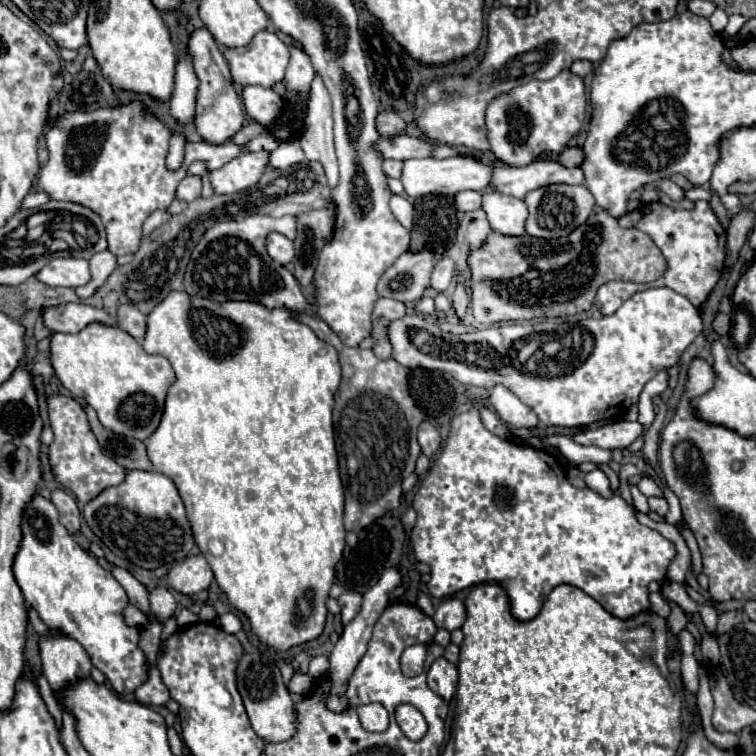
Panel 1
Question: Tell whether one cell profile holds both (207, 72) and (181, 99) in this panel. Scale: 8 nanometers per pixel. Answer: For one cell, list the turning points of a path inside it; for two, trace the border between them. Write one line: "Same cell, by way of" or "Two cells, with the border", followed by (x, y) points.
Two cells, with the border (188, 52), (190, 58), (193, 59), (193, 69), (194, 72), (197, 74), (199, 80), (194, 119)

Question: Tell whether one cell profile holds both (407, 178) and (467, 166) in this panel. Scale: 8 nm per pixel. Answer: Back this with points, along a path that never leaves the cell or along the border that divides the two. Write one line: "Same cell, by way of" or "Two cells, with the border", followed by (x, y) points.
Same cell, by way of (434, 176)

